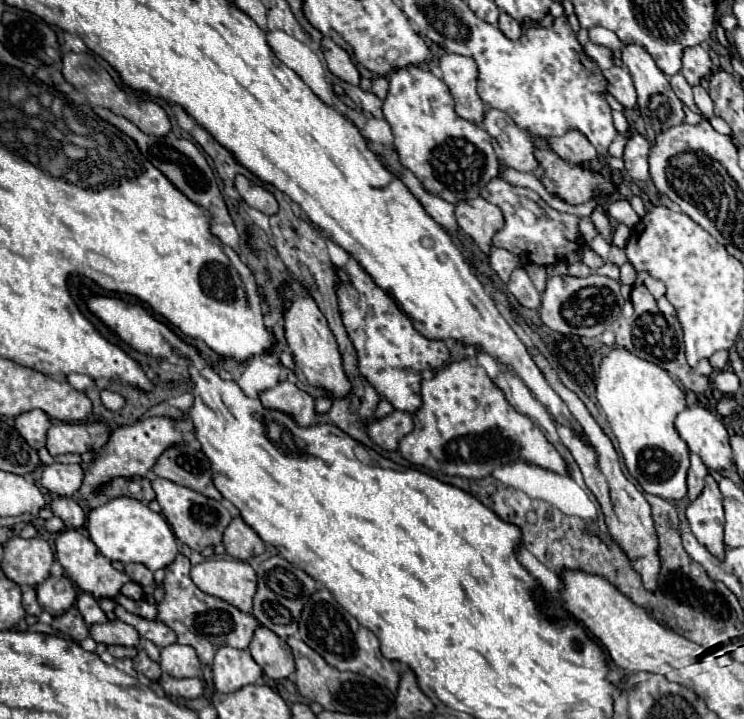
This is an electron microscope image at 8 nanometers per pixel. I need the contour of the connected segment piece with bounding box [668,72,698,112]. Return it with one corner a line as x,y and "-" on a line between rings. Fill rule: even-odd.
678,72
678,74
670,76
668,82
670,82
672,90
676,92
676,96
678,96
678,98
680,98
680,100
690,108
690,110
698,112
698,108
696,108
696,104
694,104
694,100
692,100
692,88
690,88
690,84
686,82
686,78

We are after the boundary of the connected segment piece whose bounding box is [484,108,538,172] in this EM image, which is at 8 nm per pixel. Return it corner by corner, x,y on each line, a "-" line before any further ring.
486,108
484,130
492,136
492,144
500,162
520,172
534,172
538,168
532,138
502,110

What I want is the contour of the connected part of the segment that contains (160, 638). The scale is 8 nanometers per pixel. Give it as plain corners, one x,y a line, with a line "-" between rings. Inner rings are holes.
120,604
116,606
114,614
116,614
122,622
134,626
134,628
138,630
140,638
152,640
158,648
164,648
164,646
170,646
170,644
176,642
176,634
174,634
162,620
146,620
146,618
140,618
140,616
128,612
126,608
122,608

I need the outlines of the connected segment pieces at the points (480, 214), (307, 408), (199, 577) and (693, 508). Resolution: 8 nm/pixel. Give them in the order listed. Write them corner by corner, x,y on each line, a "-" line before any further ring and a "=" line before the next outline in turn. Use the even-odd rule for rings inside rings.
482,196
474,200
462,200
456,204
456,218
460,228
474,238
478,248
488,254
494,234
502,228
504,216
498,206
490,204
=
280,382
278,386
262,392
260,400
262,404
266,404
266,408
290,412
290,416
294,416
294,420
298,420
298,424
302,426
310,426
318,418
314,398
292,382
=
209,558
190,572
194,584
242,612
250,612
252,596
256,592
256,574
246,561
235,558
=
712,476
706,480
706,488
698,496
698,500
690,502
686,508
686,518
690,524
690,532
708,548
710,554
724,560
726,544
724,544
724,508
722,494

